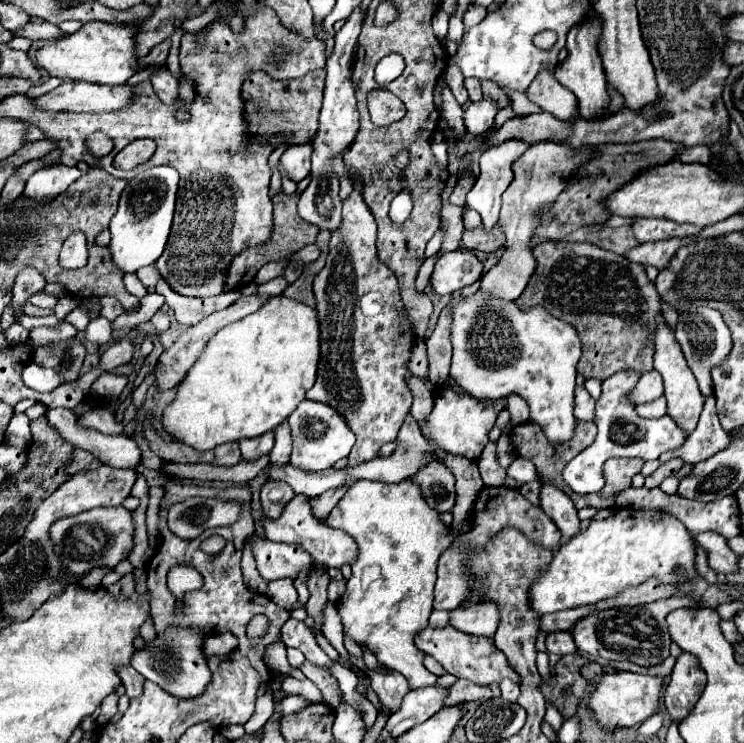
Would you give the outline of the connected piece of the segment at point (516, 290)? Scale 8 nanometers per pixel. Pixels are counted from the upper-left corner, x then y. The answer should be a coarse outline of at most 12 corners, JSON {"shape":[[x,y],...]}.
{"shape":[[530,144],[502,194],[504,254],[480,292],[514,302],[536,272],[532,238],[596,146]]}

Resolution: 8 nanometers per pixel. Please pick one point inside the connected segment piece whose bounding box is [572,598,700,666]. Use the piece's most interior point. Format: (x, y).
(638, 634)

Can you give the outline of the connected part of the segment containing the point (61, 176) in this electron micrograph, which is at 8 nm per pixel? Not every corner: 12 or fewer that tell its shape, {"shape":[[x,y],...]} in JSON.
{"shape":[[78,166],[34,172],[24,194],[48,202],[82,176]]}

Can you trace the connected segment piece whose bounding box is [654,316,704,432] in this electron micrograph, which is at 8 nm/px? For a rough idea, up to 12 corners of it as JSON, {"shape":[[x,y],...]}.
{"shape":[[658,318],[654,368],[664,378],[668,414],[696,428],[704,406],[680,344]]}

